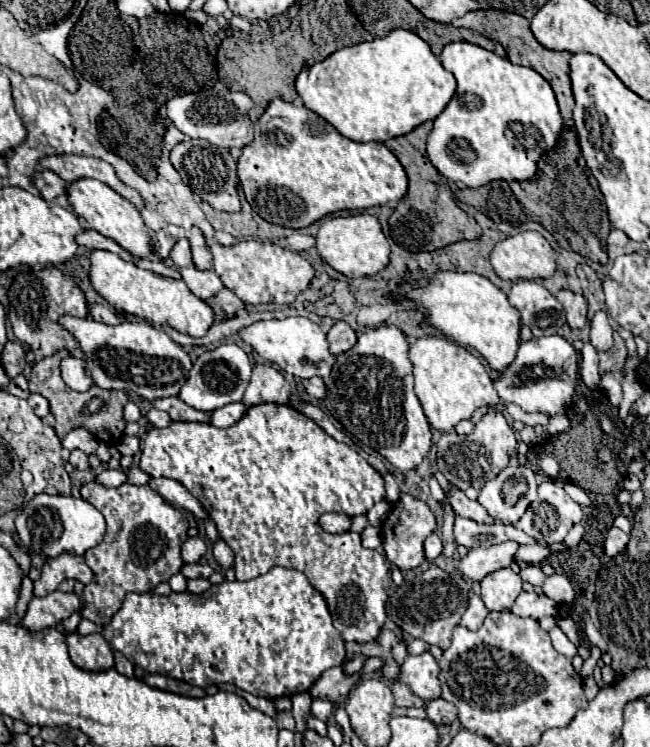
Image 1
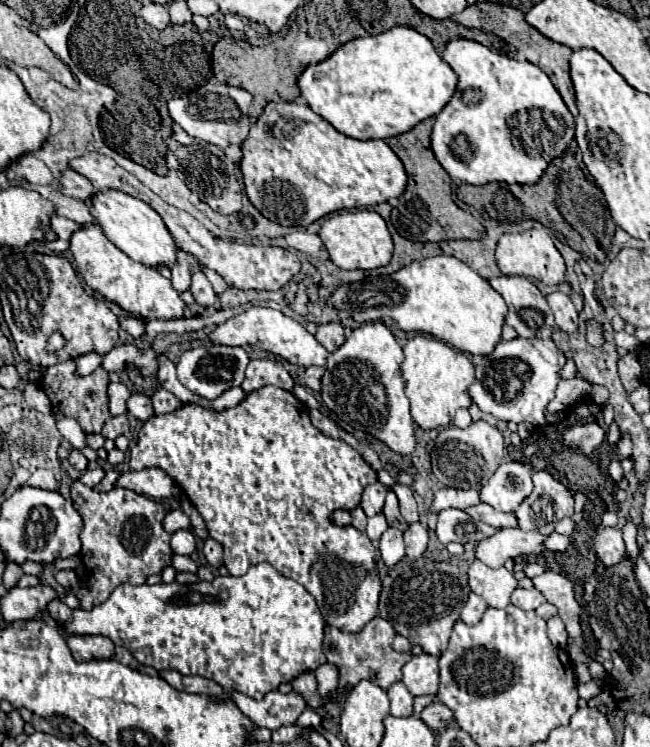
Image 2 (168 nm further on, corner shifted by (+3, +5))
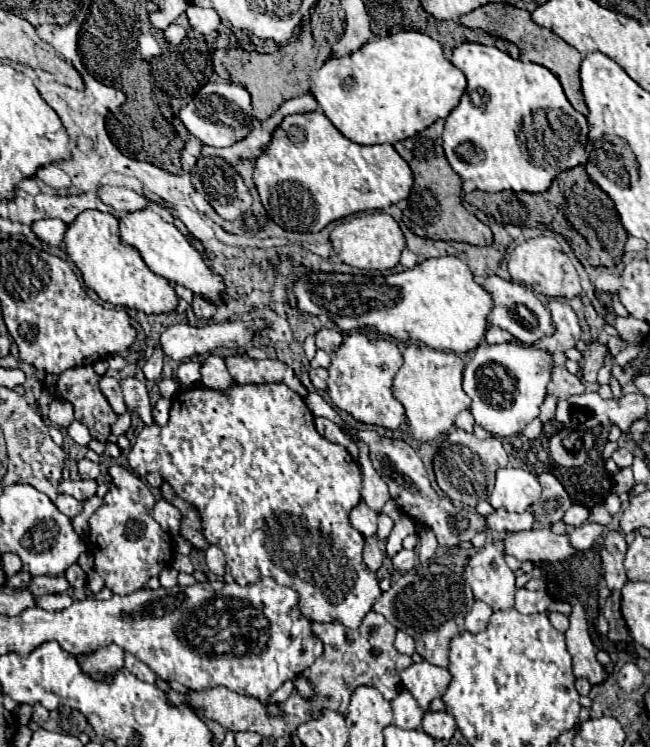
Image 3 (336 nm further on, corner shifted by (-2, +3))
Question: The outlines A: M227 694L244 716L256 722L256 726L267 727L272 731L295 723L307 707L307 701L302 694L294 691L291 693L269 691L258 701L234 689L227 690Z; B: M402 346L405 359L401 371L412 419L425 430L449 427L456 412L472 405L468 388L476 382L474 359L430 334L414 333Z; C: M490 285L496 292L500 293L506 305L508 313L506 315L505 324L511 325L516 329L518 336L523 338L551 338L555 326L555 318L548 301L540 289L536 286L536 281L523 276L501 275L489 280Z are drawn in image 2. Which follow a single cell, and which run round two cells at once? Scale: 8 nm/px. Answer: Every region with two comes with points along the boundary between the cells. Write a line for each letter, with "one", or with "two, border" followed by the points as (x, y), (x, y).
A: one
B: one
C: one

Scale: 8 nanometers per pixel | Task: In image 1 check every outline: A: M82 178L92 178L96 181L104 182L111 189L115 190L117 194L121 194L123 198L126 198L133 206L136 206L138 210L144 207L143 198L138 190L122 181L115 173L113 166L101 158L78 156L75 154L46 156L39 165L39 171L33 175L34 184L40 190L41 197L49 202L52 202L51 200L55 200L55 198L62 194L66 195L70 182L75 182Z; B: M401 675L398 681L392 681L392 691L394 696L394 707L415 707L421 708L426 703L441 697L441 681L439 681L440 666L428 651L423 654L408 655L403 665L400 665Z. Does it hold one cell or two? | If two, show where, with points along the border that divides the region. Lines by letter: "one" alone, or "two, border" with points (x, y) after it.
A: two, border (39, 168), (50, 169), (69, 183)
B: two, border (398, 681), (402, 681), (426, 702)

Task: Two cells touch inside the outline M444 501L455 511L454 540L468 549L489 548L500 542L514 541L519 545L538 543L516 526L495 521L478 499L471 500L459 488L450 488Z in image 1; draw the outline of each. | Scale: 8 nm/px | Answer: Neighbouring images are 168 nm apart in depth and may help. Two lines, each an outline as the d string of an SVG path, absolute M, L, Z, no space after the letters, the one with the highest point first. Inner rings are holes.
M450 488L450 494L446 495L444 501L452 506L456 516L469 518L482 524L494 524L496 521L487 513L487 510L479 504L478 499L471 500L464 491L459 488Z
M455 515L454 540L468 549L489 548L500 542L514 541L519 545L538 543L516 526L496 521L494 524L482 524L469 518Z

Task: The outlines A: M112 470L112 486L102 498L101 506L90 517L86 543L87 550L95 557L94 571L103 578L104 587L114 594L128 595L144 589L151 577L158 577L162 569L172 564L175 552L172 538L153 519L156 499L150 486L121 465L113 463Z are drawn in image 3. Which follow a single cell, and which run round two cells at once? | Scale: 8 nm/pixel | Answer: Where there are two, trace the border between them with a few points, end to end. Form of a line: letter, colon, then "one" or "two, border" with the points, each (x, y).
A: one

